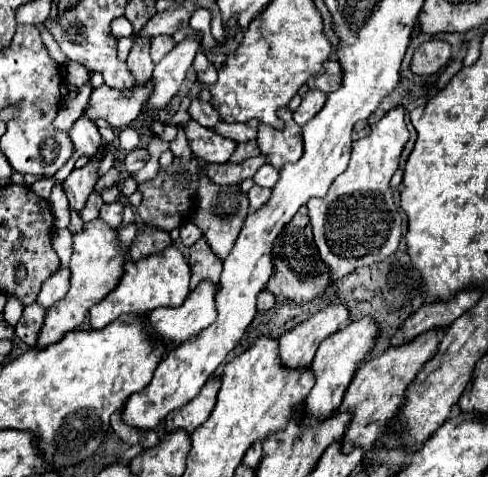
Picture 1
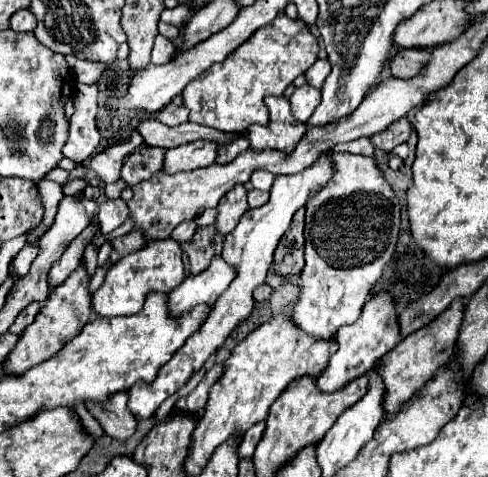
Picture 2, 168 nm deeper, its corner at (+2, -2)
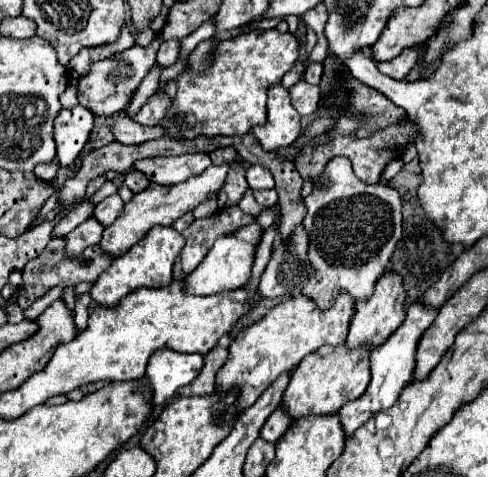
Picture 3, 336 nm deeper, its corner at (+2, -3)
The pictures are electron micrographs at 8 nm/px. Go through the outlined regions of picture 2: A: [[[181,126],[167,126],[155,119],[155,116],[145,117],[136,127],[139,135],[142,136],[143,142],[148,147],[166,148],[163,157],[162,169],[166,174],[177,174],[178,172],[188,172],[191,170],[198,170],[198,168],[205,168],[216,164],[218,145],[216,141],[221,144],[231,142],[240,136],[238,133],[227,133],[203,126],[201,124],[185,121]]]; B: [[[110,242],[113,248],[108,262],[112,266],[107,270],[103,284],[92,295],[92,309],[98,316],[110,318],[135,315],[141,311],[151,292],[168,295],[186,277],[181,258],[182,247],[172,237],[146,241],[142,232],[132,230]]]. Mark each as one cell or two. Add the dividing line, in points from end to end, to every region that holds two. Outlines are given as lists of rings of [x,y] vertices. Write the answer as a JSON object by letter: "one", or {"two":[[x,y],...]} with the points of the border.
{"A":{"two":[[215,143],[207,139],[195,139],[166,149]]},"B":{"two":[[147,243],[129,253],[111,264]]}}

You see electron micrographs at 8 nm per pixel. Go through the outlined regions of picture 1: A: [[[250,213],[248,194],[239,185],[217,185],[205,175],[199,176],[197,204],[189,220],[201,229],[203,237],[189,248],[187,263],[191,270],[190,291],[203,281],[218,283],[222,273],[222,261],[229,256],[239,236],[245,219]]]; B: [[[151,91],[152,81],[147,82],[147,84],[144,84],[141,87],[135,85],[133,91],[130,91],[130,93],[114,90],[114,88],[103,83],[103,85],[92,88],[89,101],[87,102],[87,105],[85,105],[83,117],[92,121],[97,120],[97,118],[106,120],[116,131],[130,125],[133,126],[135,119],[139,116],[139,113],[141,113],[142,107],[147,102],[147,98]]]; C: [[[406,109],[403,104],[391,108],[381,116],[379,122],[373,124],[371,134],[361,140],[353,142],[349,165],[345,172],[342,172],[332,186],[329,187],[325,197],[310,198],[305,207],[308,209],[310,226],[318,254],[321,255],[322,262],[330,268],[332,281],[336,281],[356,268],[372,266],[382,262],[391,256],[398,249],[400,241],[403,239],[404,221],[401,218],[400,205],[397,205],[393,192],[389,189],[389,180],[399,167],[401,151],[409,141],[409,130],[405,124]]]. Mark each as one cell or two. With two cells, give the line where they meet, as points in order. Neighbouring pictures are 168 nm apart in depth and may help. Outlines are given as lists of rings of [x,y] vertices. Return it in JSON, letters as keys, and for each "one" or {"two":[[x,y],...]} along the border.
{"A":{"two":[[204,236],[206,244],[221,261]]},"B":"one","C":"one"}

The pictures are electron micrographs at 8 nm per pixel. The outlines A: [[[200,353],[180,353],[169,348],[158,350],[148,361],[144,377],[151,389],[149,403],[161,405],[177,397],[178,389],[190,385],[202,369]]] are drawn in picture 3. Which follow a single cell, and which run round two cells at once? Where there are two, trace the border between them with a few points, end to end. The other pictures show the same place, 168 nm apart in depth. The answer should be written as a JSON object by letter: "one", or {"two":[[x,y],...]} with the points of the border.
{"A":"one"}

